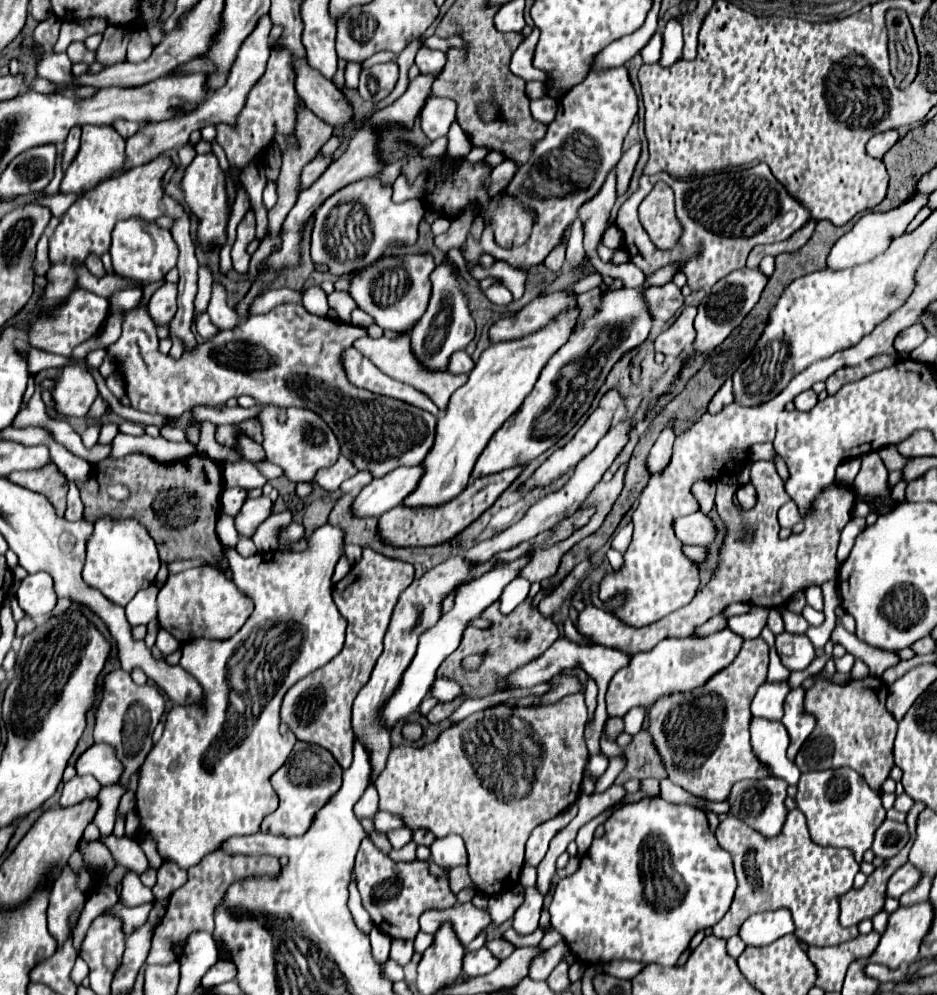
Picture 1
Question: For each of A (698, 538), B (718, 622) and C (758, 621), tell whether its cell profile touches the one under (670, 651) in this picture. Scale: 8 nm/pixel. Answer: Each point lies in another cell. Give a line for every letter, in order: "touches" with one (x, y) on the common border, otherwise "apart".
A: apart
B: touches (710, 633)
C: touches (735, 633)

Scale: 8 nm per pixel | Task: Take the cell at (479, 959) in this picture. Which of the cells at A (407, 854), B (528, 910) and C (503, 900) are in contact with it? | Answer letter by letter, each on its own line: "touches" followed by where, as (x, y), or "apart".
A: apart
B: apart
C: apart

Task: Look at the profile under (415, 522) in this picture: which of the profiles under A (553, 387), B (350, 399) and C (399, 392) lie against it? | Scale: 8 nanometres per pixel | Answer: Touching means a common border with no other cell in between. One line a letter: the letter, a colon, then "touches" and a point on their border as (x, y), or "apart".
A: touches (499, 471)
B: apart
C: apart

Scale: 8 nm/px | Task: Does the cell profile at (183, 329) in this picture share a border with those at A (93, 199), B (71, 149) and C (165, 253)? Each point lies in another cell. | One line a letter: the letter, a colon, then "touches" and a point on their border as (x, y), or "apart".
A: touches (184, 310)
B: apart
C: apart

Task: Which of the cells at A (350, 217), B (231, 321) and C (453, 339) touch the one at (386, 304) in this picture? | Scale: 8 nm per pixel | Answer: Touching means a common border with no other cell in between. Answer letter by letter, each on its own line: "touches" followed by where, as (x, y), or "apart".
A: touches (368, 264)
B: apart
C: touches (429, 299)

